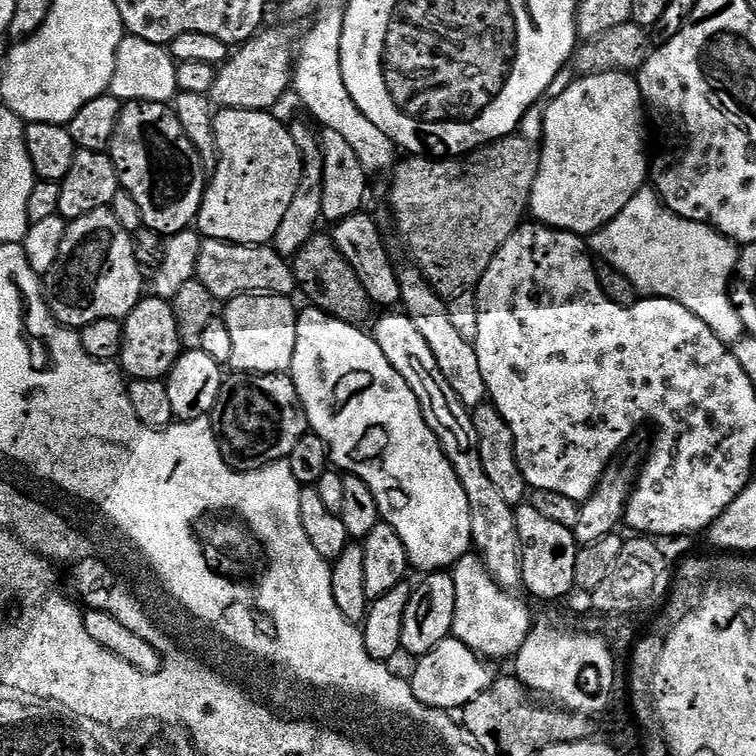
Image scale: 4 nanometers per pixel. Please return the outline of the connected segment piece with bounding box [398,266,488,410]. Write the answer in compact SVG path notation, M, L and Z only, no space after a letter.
M415 266L401 267L398 275L402 311L405 316L410 318L410 322L414 322L418 334L422 334L422 338L426 338L426 343L430 346L434 359L438 361L438 367L442 370L442 375L446 377L446 382L450 382L454 394L458 394L460 401L469 410L485 403L488 400L488 391L486 390L486 382L482 382L482 366L478 366L476 345L471 340L461 338L458 335L458 330L454 330L454 325L450 322L445 297L438 295L429 286L428 279Z

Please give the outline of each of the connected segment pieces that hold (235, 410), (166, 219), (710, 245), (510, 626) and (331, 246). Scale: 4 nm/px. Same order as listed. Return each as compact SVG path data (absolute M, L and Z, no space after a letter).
M279 372L278 374L232 374L229 377L229 380L218 388L216 392L218 402L210 413L212 427L216 430L218 455L238 472L249 472L279 460L287 460L294 446L297 446L298 440L309 431L308 419L291 375Z
M137 100L125 103L120 109L120 117L114 126L110 155L118 170L121 189L128 192L130 198L138 202L138 210L142 210L144 227L167 238L191 229L195 225L196 217L200 215L200 207L204 201L206 164L200 159L186 130L182 130L182 122L178 122L175 111L168 104L138 102Z
M651 187L641 188L605 228L591 233L590 248L603 263L623 274L637 293L677 300L690 314L702 318L722 343L734 346L746 334L730 295L737 245L706 224L675 216Z
M479 555L464 556L453 564L450 575L454 582L454 616L451 635L469 650L488 662L515 657L517 650L532 633L534 619L528 608L509 589L498 586L480 561Z
M317 234L309 238L302 250L298 250L296 256L291 257L292 273L296 276L296 287L308 299L307 303L313 308L318 308L329 316L338 318L347 324L357 326L363 325L368 311L374 308L369 300L362 282L358 282L358 274L342 258L336 243L332 241L331 235Z

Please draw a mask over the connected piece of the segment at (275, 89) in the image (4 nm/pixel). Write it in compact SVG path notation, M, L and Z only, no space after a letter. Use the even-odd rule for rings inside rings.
M265 27L256 33L252 39L239 45L229 55L223 64L216 70L214 86L210 93L210 99L217 109L229 108L230 110L258 110L267 112L275 109L275 104L283 98L293 87L292 73L294 71L294 44L292 40L280 28Z

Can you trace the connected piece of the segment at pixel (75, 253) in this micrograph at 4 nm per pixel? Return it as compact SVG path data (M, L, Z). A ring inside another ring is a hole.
M99 208L90 214L82 214L82 218L71 221L68 224L66 234L62 238L62 248L58 250L58 262L54 262L54 266L42 278L42 287L44 289L44 300L48 304L48 309L51 310L53 318L59 324L64 324L66 327L73 330L81 330L88 323L98 322L99 319L114 319L123 321L134 310L134 306L142 299L142 293L146 288L146 280L143 280L142 269L136 255L134 254L134 246L132 245L133 233L128 232L122 226L118 226L118 218L114 218L114 214L108 208Z

